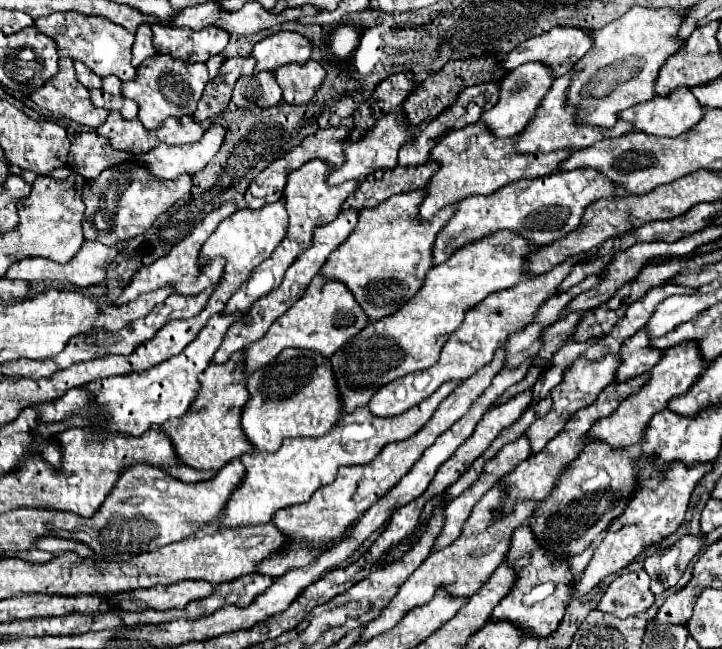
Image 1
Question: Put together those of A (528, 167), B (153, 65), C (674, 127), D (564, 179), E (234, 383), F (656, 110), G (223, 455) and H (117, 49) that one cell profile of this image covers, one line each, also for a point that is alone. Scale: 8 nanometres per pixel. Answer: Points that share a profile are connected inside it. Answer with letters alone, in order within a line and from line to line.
A
B
C F
D
E G
H

